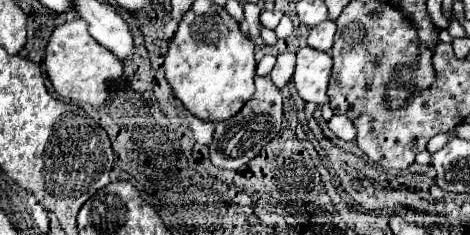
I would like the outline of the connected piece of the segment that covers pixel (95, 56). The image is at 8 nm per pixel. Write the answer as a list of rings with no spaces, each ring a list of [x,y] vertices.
[[[80,19],[66,21],[64,25],[56,27],[46,45],[46,75],[60,97],[88,103],[88,105],[102,105],[108,97],[110,83],[122,75],[122,61],[108,49],[104,49],[98,41],[94,41],[88,33],[88,25]]]

